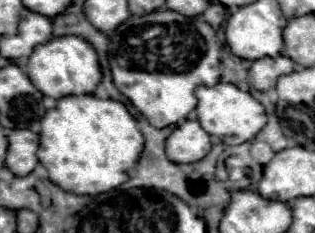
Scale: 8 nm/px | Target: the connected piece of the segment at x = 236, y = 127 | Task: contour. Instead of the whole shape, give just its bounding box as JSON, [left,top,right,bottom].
[196,84,266,144]

